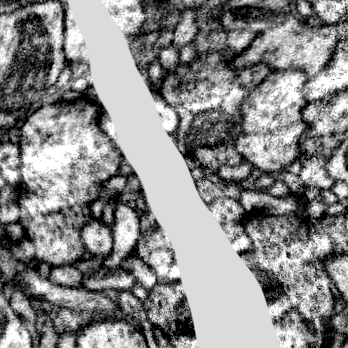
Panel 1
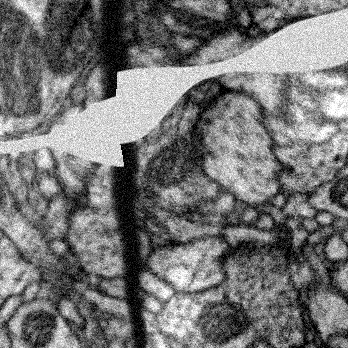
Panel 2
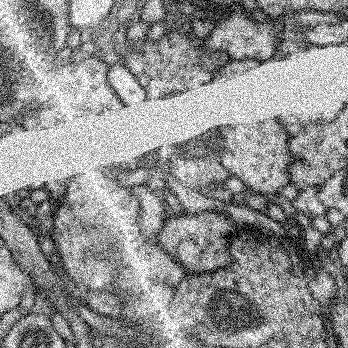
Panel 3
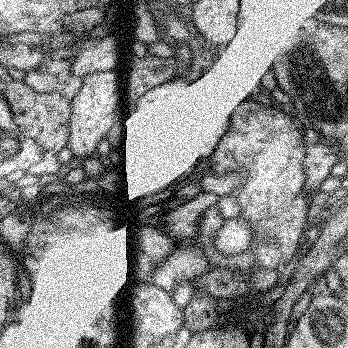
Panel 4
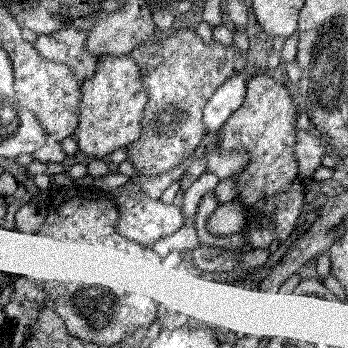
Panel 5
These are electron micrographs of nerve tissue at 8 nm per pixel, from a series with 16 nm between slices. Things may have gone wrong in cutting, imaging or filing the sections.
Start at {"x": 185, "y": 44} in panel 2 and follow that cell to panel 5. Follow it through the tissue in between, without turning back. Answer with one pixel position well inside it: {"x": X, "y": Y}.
{"x": 162, "y": 18}

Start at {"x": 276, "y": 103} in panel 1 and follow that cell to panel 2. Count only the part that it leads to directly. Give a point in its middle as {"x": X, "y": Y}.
{"x": 239, "y": 153}

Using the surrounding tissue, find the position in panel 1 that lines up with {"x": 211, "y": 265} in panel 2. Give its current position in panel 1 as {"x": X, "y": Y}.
{"x": 233, "y": 228}

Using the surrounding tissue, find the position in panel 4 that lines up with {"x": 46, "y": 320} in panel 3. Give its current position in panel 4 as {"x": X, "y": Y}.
{"x": 315, "y": 302}

